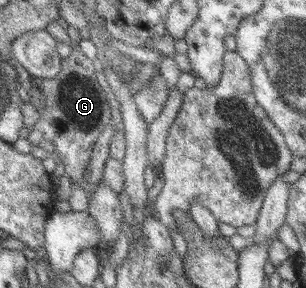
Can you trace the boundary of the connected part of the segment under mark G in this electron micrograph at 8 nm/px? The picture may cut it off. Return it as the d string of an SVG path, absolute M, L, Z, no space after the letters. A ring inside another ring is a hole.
M75 43L70 44L67 58L60 61L59 72L52 79L40 79L41 109L35 125L28 131L27 141L31 146L43 146L54 151L63 163L58 170L63 171L72 183L83 186L93 143L114 123L114 119L110 115L112 104L96 81L95 62L87 59Z

